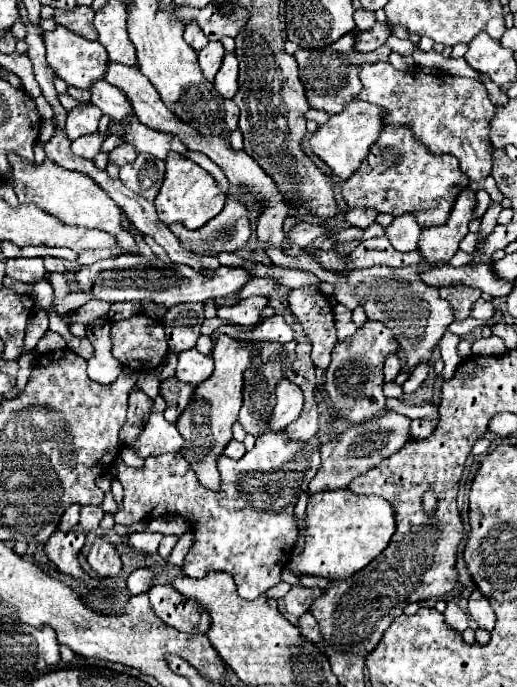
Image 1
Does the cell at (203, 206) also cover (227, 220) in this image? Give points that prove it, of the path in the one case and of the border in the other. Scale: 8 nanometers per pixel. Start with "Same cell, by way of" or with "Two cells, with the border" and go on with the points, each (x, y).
Two cells, with the border (169, 225), (180, 222), (189, 230), (202, 228), (209, 220), (212, 220), (212, 217), (218, 216), (219, 212), (223, 210), (228, 195)

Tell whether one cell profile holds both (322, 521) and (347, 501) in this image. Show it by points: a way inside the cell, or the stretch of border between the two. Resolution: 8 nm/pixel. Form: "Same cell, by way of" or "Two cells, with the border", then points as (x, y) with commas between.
Same cell, by way of (341, 519)

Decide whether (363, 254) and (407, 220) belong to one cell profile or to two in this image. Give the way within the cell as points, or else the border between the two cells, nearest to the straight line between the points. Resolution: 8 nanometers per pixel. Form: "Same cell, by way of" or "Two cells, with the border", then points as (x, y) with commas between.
Two cells, with the border (386, 236), (393, 245), (393, 248), (399, 250), (399, 252), (407, 253), (418, 249)

